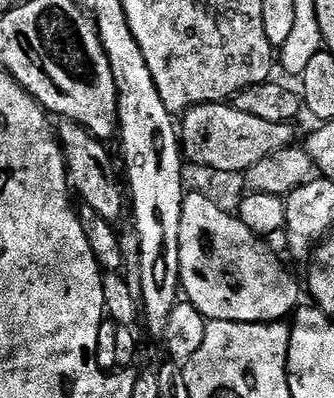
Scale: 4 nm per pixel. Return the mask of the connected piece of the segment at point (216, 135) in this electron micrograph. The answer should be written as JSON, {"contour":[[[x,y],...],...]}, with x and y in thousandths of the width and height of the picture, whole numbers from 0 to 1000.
{"contour":[[[683,256],[599,261],[569,271],[548,284],[545,314],[548,379],[617,412],[635,432],[740,435],[772,407],[784,407],[784,397],[808,397],[808,387],[871,372],[889,359],[871,309],[802,307],[796,296],[772,296],[772,286],[737,286]]]}

